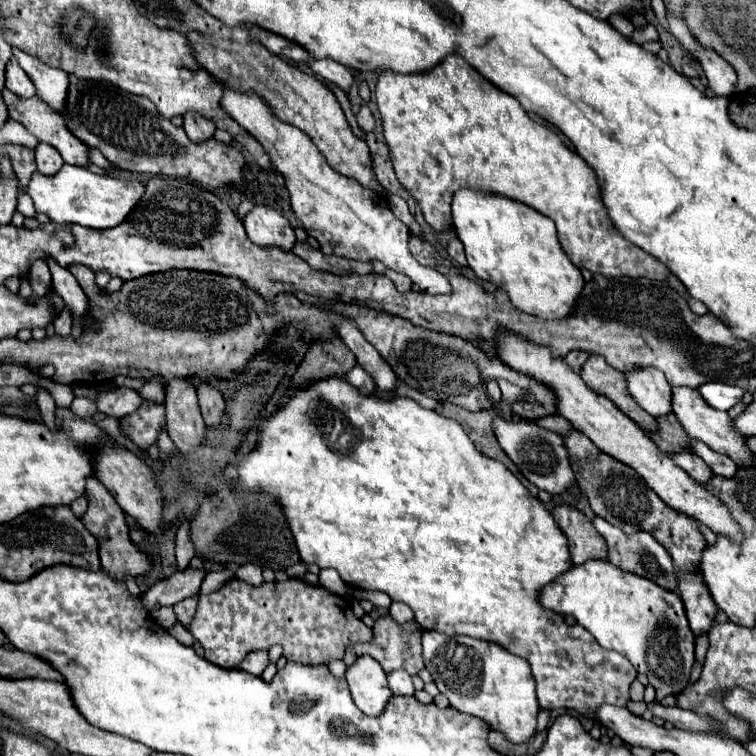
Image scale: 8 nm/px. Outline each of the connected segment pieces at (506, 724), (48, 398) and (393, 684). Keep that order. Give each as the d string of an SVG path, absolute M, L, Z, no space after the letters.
M423 632L423 658L425 658L425 668L431 672L437 688L441 694L449 698L449 704L457 708L459 712L473 714L481 720L485 720L491 730L503 732L511 742L521 744L529 736L533 736L535 726L537 726L537 694L535 694L535 680L531 676L529 664L501 648L499 644L471 638L471 636L447 636L441 632Z
M40 388L36 396L36 400L42 420L51 430L55 430L58 425L58 419L55 416L55 409L57 406L52 396L49 392L43 390L43 388Z
M395 670L389 674L389 688L397 694L397 696L413 696L415 694L415 686L411 676L405 670Z

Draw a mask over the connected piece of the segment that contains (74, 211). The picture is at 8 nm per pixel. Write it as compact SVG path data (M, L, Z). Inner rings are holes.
M63 164L63 168L53 176L33 172L31 180L25 186L21 186L17 178L15 182L19 184L21 192L33 198L35 210L47 214L49 220L59 224L81 224L99 230L121 224L121 220L125 220L125 216L131 212L131 208L139 202L141 194L145 192L145 186L137 180L97 176L83 166L69 166L69 164Z

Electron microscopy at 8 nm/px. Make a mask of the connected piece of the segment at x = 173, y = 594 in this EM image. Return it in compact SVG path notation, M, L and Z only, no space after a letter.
M187 568L183 572L175 572L173 576L155 582L139 600L145 610L173 606L179 600L199 594L203 576L205 576L205 570L193 570L193 568Z

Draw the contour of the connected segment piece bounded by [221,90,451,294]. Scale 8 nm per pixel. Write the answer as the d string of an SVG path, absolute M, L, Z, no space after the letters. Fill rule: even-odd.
M225 90L221 108L229 112L229 116L233 116L233 120L237 120L251 136L255 136L263 144L265 152L269 152L275 170L285 178L295 216L303 222L307 234L319 242L321 252L339 254L361 262L381 260L387 268L407 274L413 284L417 284L427 294L451 292L447 276L415 260L409 250L409 230L401 220L393 216L387 198L369 192L367 188L357 184L357 180L333 172L315 144L309 142L309 136L305 136L305 132L277 120L257 94L239 94Z

